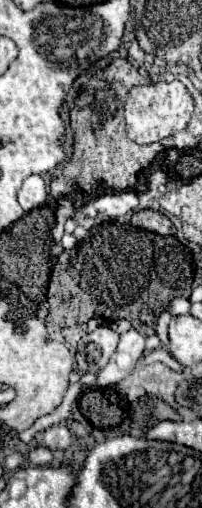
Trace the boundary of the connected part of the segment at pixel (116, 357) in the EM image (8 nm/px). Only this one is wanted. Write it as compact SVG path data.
M136 329L122 333L120 343L114 355L110 357L108 365L94 379L94 387L108 387L108 385L116 385L118 381L126 379L136 367L136 361L142 357L144 341L146 337L142 337L142 333L138 333Z

